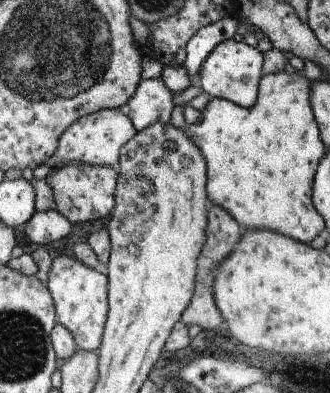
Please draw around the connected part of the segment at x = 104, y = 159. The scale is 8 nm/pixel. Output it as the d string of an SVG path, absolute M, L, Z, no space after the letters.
M102 109L83 116L64 132L56 154L52 156L50 161L35 168L33 176L38 180L46 179L50 171L70 161L82 161L89 165L98 166L117 166L123 146L132 137L135 137L137 132L131 118L123 114L120 109Z

